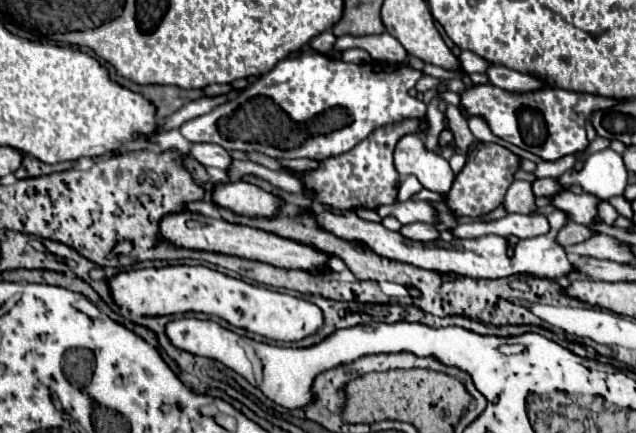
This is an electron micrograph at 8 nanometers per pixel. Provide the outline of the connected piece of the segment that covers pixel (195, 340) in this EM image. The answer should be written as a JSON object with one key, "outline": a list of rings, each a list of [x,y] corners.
{"outline":[[[194,317],[177,319],[177,321],[169,321],[167,327],[167,337],[171,339],[171,343],[183,351],[189,351],[189,353],[201,357],[209,357],[209,359],[215,359],[215,361],[221,361],[223,365],[227,365],[229,369],[233,369],[235,373],[243,375],[251,385],[255,385],[255,377],[253,373],[252,364],[249,363],[247,355],[245,355],[245,349],[241,345],[241,335],[221,327],[219,323],[215,321],[201,321]]]}

